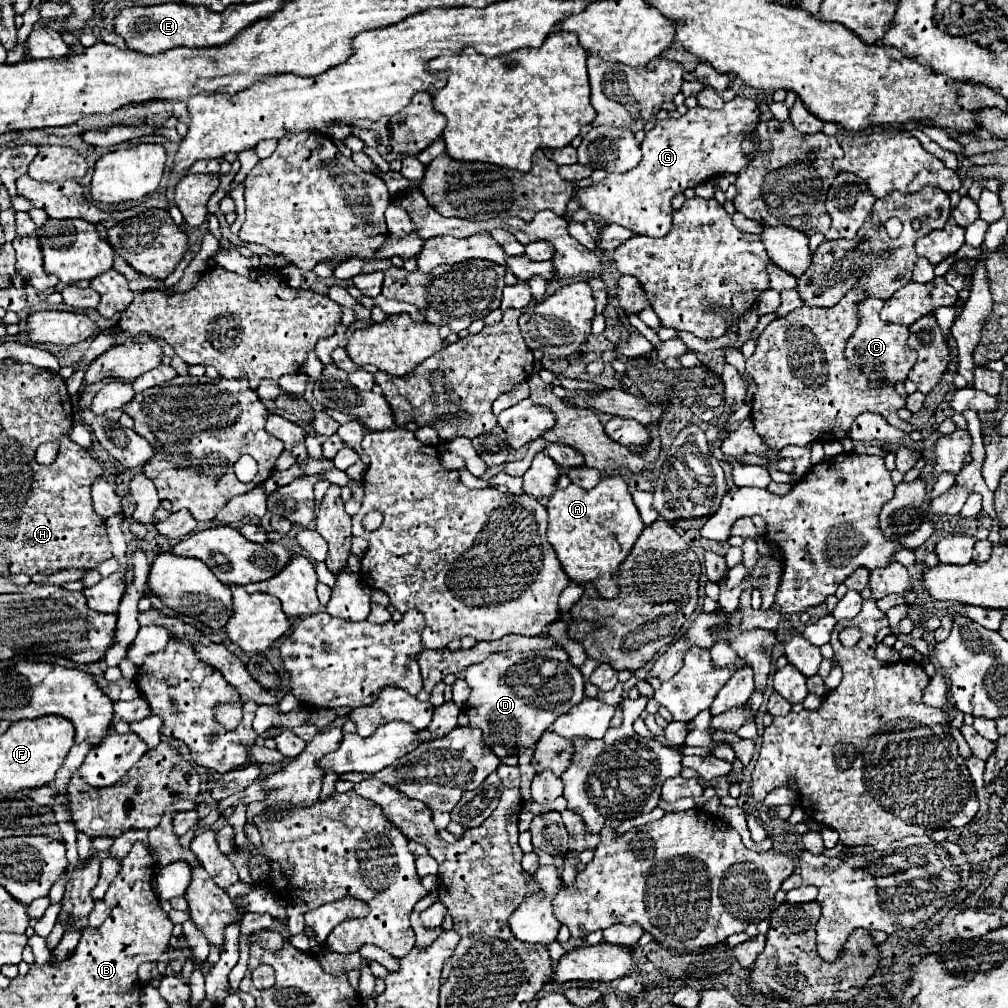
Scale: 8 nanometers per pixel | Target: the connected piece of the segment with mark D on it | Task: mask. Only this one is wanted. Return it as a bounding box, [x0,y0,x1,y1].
[464,647,584,759]

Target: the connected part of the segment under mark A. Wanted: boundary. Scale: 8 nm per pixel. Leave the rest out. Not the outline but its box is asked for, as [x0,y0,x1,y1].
[546,475,644,597]

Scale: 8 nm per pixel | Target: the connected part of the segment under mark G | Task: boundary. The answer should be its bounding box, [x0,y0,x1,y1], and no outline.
[576,95,758,237]

